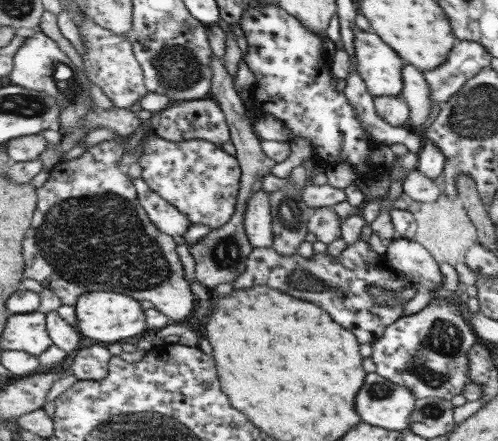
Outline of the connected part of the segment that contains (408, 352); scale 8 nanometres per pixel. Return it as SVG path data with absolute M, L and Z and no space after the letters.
M437 263L437 266L442 276L439 292L434 292L429 302L418 312L402 315L388 324L379 340L371 345L370 358L375 365L375 373L393 384L404 386L416 399L438 396L451 401L470 382L466 376L466 352L474 344L475 336L471 326L455 312L455 304L447 301L446 296L455 299L462 288L454 267L447 263Z

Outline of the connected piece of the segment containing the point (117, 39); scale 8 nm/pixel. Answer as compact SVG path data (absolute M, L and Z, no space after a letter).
M92 19L85 20L82 23L82 29L81 36L87 39L84 44L86 54L82 56L84 70L88 78L110 99L113 106L129 109L131 105L145 98L150 89L146 85L142 64L133 54L134 45L128 39L128 35L117 36L111 30L99 26Z

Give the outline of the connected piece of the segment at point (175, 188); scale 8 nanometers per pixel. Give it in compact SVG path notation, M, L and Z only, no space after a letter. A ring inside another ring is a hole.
M150 134L137 162L151 190L184 212L193 225L207 224L212 230L220 229L233 218L242 184L242 165L236 155L227 154L214 141L170 141Z

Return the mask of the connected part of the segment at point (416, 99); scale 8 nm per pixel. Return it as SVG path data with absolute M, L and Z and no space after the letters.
M403 62L400 73L402 76L400 95L408 107L406 128L417 134L419 138L423 138L425 129L421 125L427 120L432 106L428 97L428 84L420 70L409 63Z

